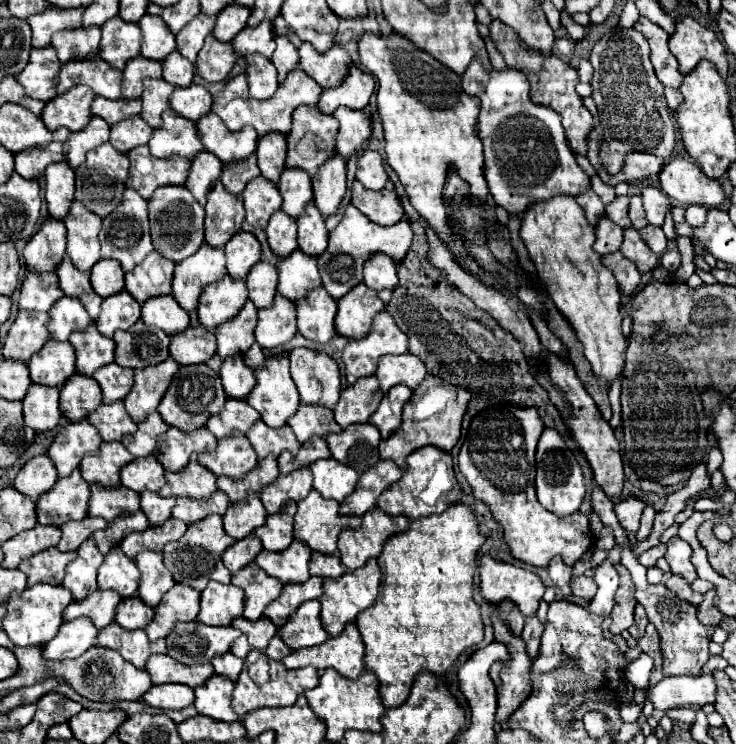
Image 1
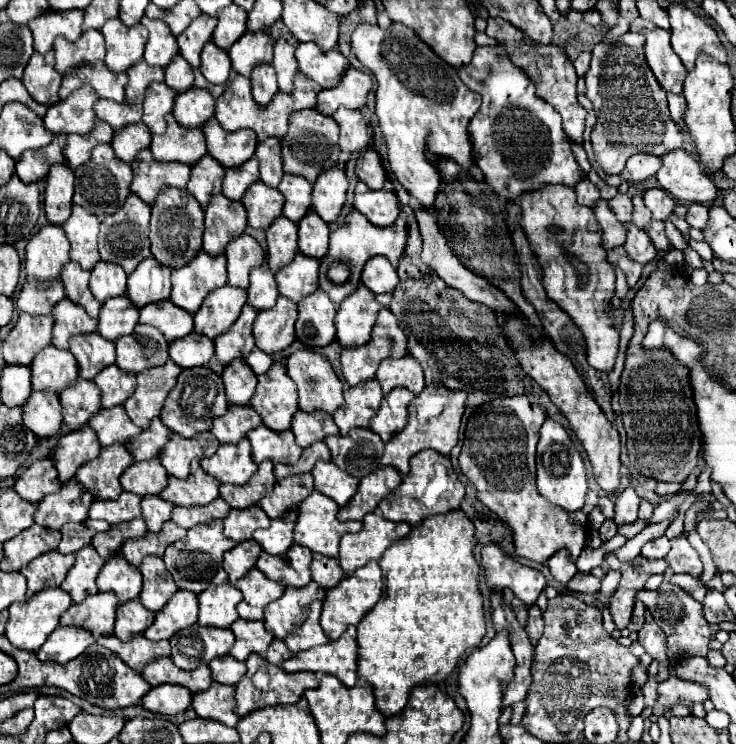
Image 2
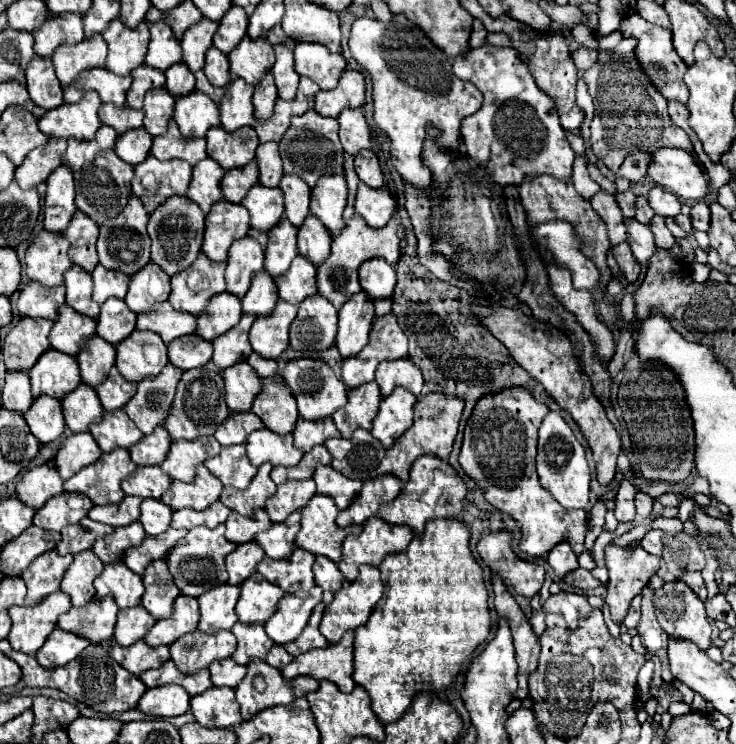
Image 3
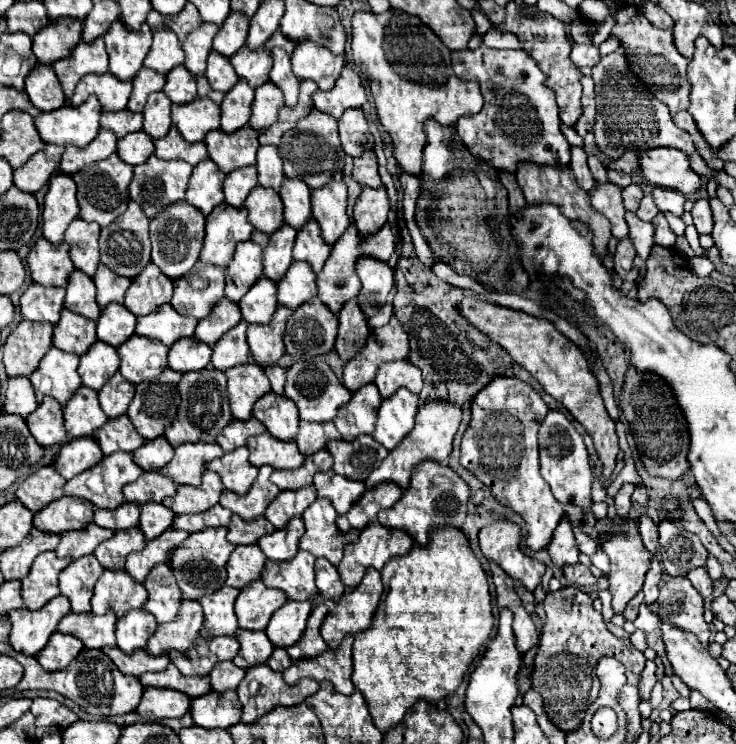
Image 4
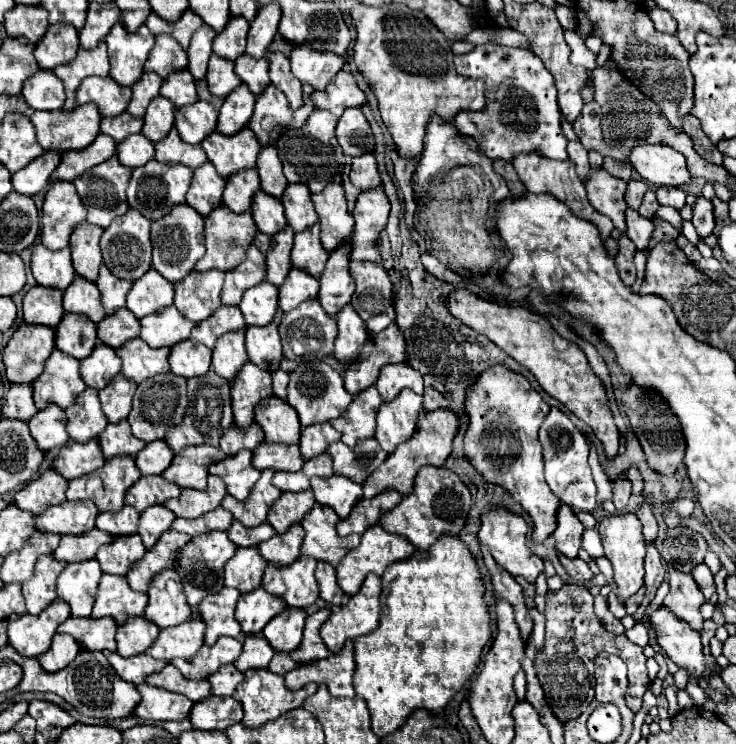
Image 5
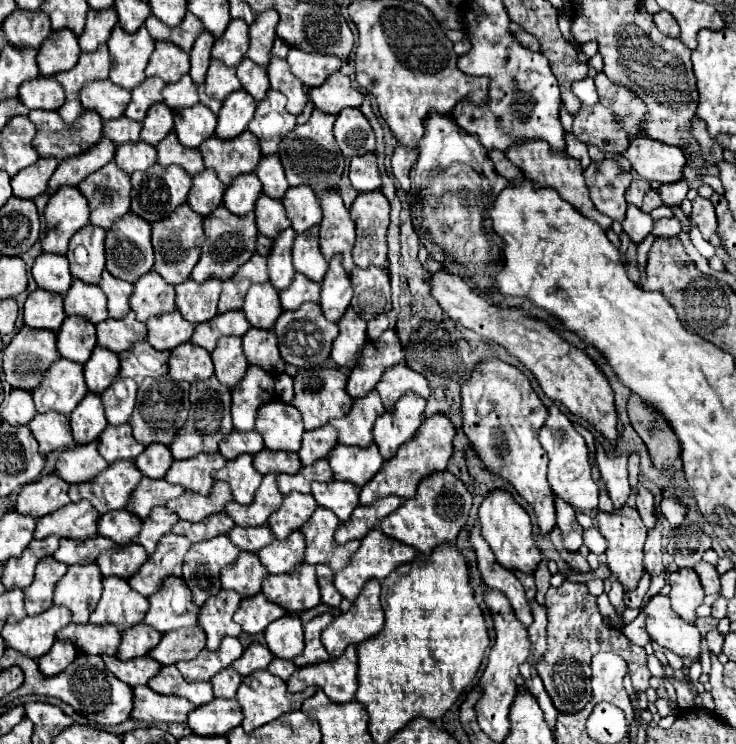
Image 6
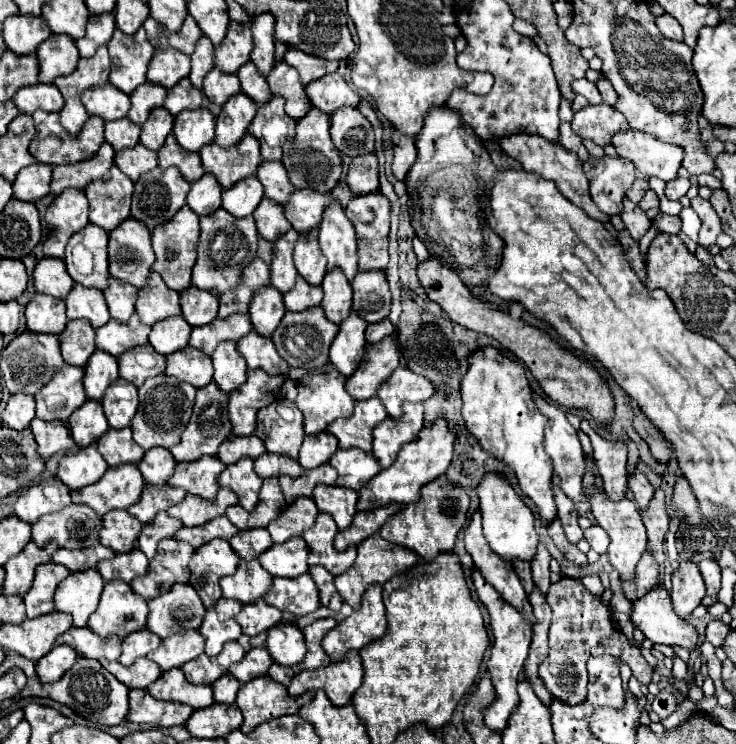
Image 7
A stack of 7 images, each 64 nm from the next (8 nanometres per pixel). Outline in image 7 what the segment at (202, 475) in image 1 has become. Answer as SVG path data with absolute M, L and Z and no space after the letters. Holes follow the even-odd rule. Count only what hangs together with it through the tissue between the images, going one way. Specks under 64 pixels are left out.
M220 486L214 500L202 500L200 496L186 494L180 504L168 508L168 514L180 518L184 526L200 526L216 516L222 516L232 504L238 504L236 494L230 488Z

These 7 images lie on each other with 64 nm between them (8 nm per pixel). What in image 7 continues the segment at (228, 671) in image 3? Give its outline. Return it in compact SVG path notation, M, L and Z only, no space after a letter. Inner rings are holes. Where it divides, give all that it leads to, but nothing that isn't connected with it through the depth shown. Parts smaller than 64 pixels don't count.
M226 672L224 676L220 676L220 678L212 684L214 700L216 700L218 704L232 704L232 702L236 700L238 688L240 688L240 682L238 682L230 672Z

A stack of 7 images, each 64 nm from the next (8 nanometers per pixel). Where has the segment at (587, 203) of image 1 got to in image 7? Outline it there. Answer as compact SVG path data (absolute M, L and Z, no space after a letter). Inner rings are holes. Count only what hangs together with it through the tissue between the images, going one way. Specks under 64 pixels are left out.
M562 122L562 126L560 126L560 146L564 146L568 152L574 152L582 162L586 162L590 158L582 140L572 132L568 122Z

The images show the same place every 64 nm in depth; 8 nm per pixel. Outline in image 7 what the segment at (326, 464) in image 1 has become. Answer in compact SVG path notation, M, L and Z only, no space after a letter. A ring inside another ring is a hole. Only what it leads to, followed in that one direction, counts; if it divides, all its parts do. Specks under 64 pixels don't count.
M318 484L314 488L314 502L318 510L334 516L340 530L352 524L352 518L356 514L356 500L358 500L358 492L350 488L326 486L326 484Z

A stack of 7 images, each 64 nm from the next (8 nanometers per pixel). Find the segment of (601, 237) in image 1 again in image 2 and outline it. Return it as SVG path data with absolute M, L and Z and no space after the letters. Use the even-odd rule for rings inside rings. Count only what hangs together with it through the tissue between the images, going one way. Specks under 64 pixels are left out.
M600 200L594 208L596 220L600 224L600 232L602 232L602 248L604 250L612 250L616 246L624 244L624 236L626 236L626 228L624 224L620 224L614 216L614 212L610 210L606 200Z

